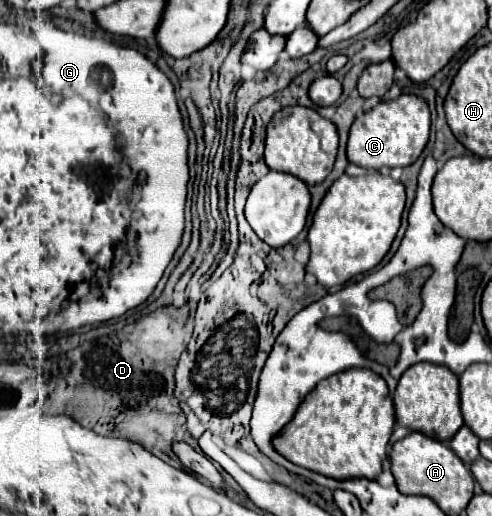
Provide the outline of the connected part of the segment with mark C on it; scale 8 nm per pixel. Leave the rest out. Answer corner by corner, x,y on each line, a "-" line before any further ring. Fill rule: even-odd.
401,94
395,100
381,100
375,108
355,118
347,142
349,162
367,170
411,166
429,140
429,116
429,106
419,96

